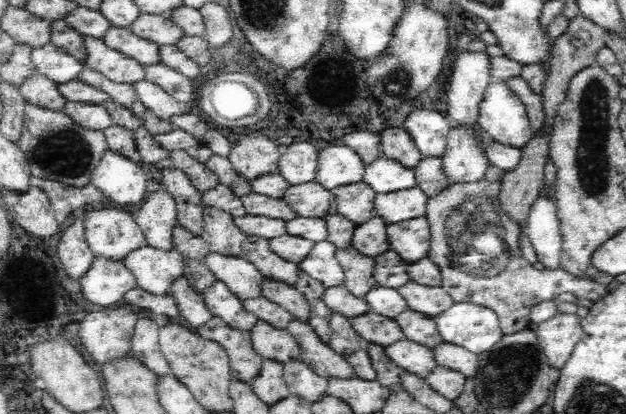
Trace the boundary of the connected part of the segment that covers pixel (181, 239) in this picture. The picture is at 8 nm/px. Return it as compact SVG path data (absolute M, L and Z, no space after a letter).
M178 223L173 226L173 243L184 258L184 277L199 294L216 281L214 274L204 264L211 251L202 235L193 235Z

